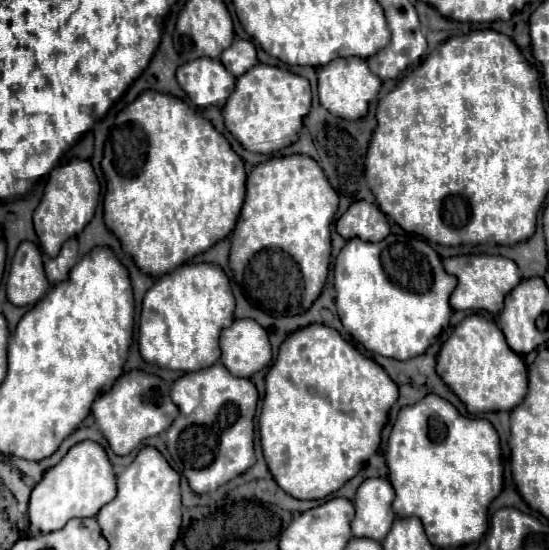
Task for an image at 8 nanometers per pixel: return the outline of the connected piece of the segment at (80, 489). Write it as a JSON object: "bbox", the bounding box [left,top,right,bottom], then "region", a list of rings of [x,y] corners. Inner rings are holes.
{"bbox":[31,440,115,532],"region":[[[91,440],[79,442],[73,446],[67,456],[53,468],[45,472],[41,482],[31,492],[31,524],[41,532],[61,530],[71,518],[93,518],[97,512],[113,500],[115,490],[115,472],[105,454],[105,450]]]}

